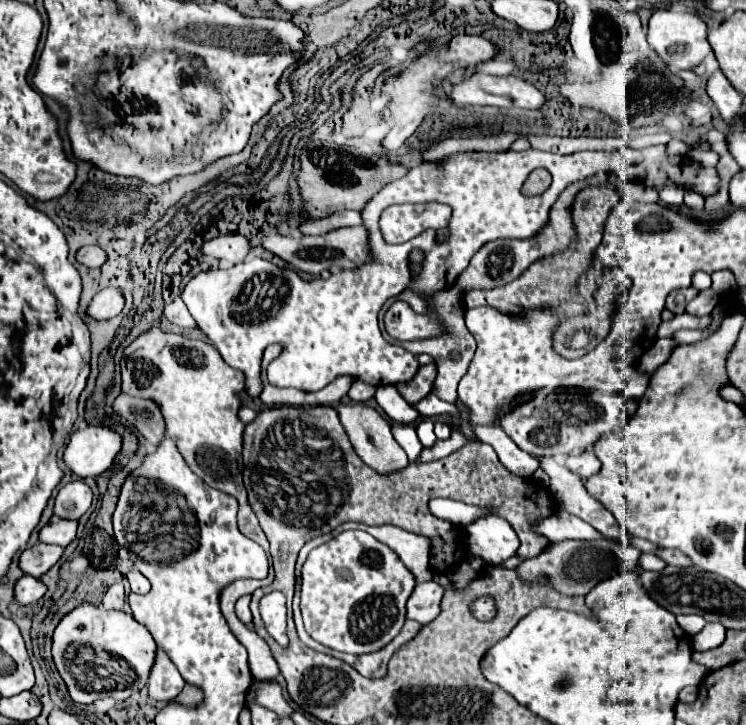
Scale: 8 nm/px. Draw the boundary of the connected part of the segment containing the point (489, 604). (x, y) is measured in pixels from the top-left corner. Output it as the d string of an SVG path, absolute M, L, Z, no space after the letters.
M479 599L477 603L473 603L473 611L479 619L491 619L495 615L495 605L491 599Z

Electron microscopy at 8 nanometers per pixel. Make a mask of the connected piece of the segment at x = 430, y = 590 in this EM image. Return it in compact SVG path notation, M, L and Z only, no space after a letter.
M437 581L429 583L417 583L409 601L407 601L407 619L415 619L417 623L431 623L439 613L441 613L441 599L443 599L445 589Z

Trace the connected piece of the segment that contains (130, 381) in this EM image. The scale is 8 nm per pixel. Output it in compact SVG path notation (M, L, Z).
M157 325L137 335L133 343L123 349L121 393L139 399L149 399L159 407L165 421L165 435L177 443L177 449L181 451L185 463L209 487L225 491L239 501L237 521L241 533L259 543L268 556L270 568L265 579L239 579L229 583L229 587L223 587L219 601L227 623L233 623L233 605L239 597L253 593L257 587L271 584L275 577L269 543L247 501L247 491L241 479L241 435L245 425L237 417L241 405L237 391L244 389L244 386L244 374L229 367L215 351L215 347L171 331L163 331Z

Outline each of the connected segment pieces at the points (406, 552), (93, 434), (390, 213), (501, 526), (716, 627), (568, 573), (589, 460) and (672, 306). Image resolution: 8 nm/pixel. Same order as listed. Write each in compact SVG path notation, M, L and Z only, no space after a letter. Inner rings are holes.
M353 521L339 525L329 536L338 535L345 529L363 529L371 533L375 539L379 539L381 543L389 545L399 555L399 559L409 567L409 571L413 571L417 581L433 579L433 573L429 569L429 539L394 525L369 527L361 523L353 523Z
M107 427L77 429L63 453L63 461L77 477L97 477L107 471L121 449L121 437Z
M421 203L421 205L393 205L381 213L379 227L385 243L405 243L419 235L419 231L433 225L447 227L453 209L441 203Z
M483 517L465 527L463 541L487 565L499 565L513 557L519 547L513 527L499 517Z
M707 623L695 637L693 637L693 649L701 651L701 649L711 649L717 647L725 641L725 627L721 627L721 623Z
M559 541L545 547L545 551L533 559L523 561L517 571L523 581L535 581L539 575L545 575L551 579L553 587L565 595L587 595L591 587L601 583L603 579L609 579L613 575L619 575L621 571L637 571L641 551L635 547L623 547L615 541Z
M585 451L585 453L581 453L581 455L569 455L567 461L565 461L565 465L567 465L573 473L581 475L583 479L589 479L591 475L595 475L595 473L599 471L601 461L597 459L597 455L595 455L593 451Z
M693 287L673 291L673 293L667 297L665 307L667 307L673 315L679 315L679 313L683 313L683 297L693 297L693 293L697 293Z

